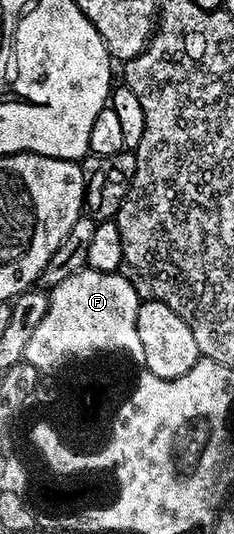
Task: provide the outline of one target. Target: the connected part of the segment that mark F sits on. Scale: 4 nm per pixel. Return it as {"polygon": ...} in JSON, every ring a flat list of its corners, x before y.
{"polygon":[[86,266,71,274,71,278,63,278,63,282,49,292,47,314,43,314,43,322,35,326,24,359,39,369,69,353,85,352,89,348,128,348,133,355,141,357,143,346,137,329,141,302,133,283,120,271,100,272]]}

